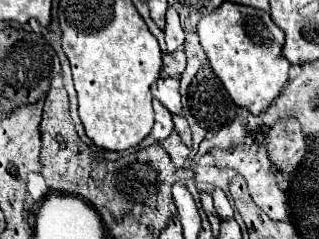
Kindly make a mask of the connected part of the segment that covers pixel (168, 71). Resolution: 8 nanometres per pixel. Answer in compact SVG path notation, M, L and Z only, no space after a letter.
M179 49L175 53L165 53L163 55L163 69L161 77L179 77L185 69L185 53Z

